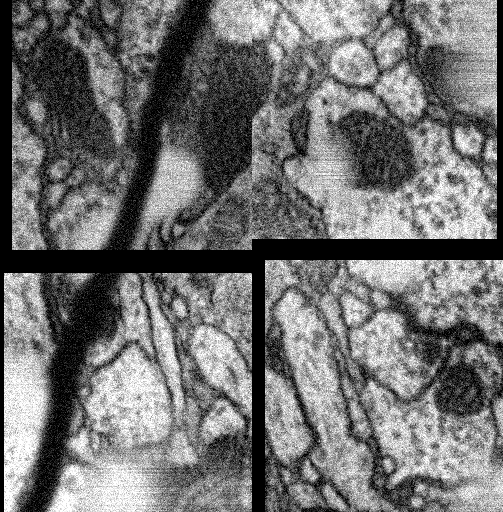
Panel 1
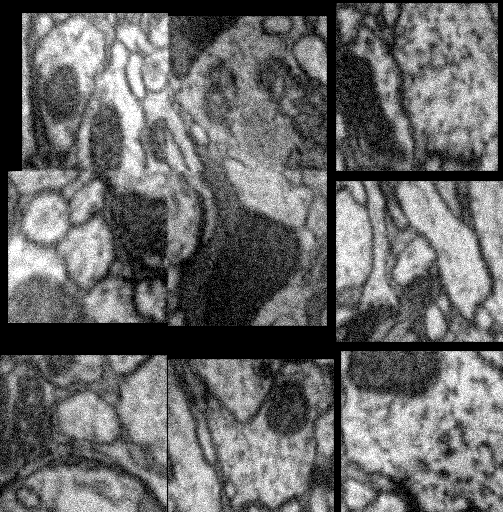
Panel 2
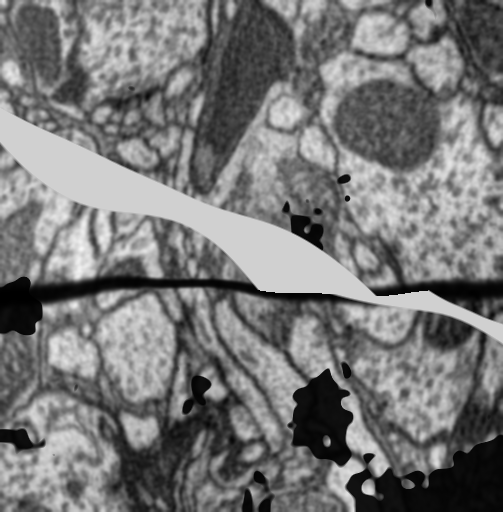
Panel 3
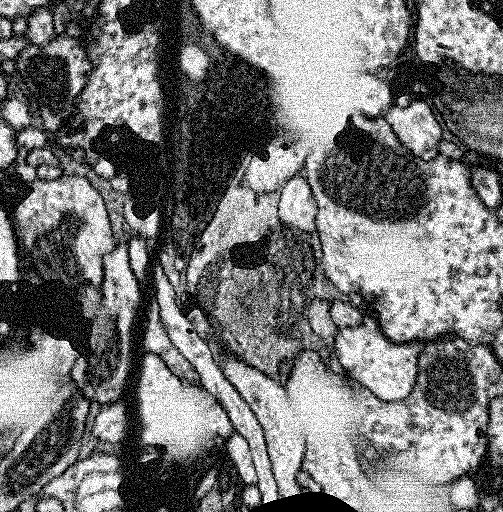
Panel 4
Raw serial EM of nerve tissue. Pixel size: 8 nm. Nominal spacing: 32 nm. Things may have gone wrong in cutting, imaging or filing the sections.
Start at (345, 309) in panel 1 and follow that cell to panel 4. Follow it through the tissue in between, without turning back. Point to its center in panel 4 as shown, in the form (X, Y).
(345, 316)

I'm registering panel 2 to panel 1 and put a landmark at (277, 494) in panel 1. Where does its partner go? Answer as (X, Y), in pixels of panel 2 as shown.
(451, 337)

